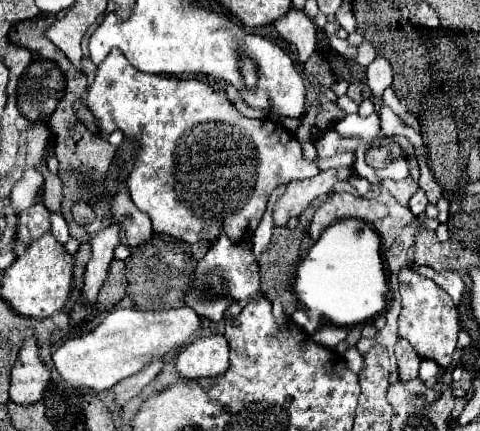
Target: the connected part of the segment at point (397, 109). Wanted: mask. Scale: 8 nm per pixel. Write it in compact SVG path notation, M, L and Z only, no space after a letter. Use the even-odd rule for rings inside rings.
M388 87L383 95L384 104L390 107L397 115L399 115L406 124L421 132L419 121L407 110L405 101L400 100L392 87Z

